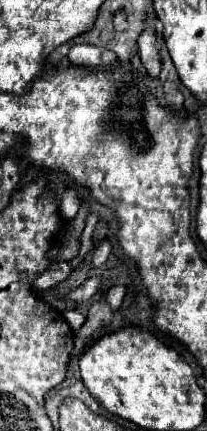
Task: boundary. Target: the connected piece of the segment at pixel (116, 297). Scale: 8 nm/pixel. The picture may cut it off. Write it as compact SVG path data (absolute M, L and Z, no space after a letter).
M113 285L113 287L109 289L109 293L107 293L107 301L109 301L111 309L117 309L117 307L121 305L121 301L123 301L125 293L127 293L125 285Z

